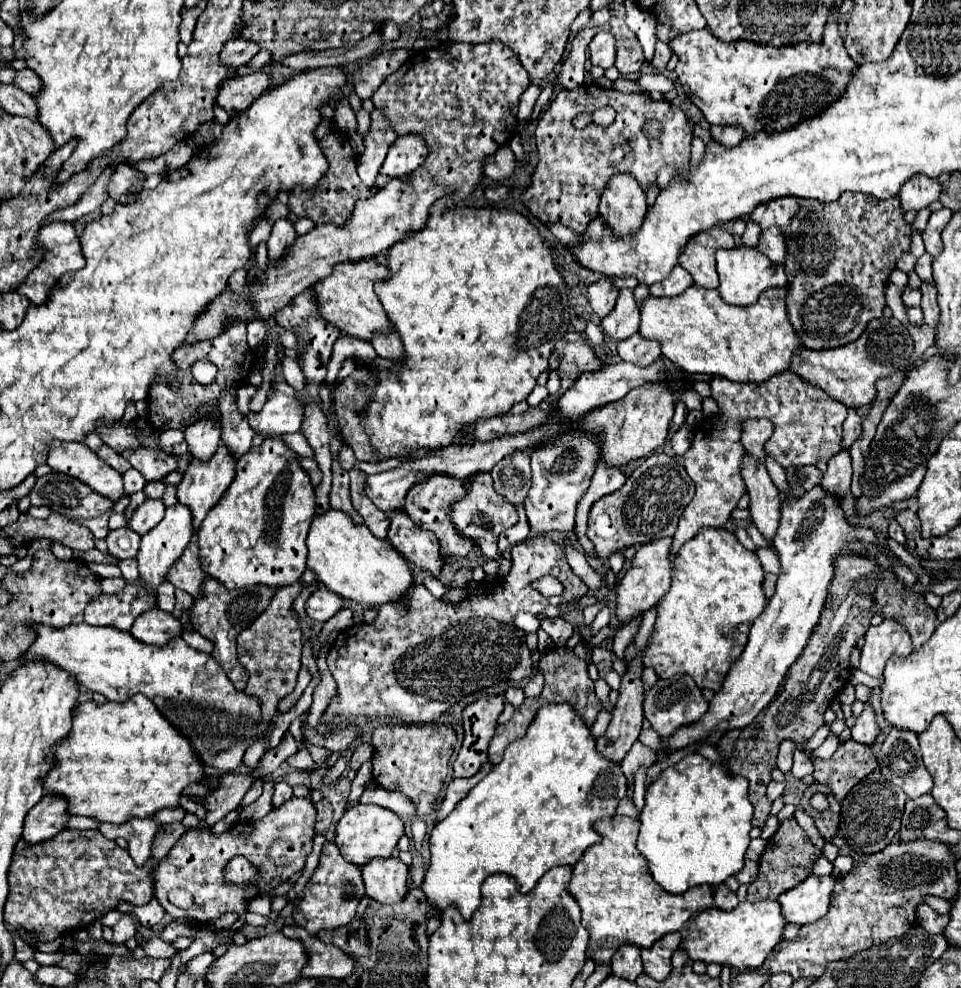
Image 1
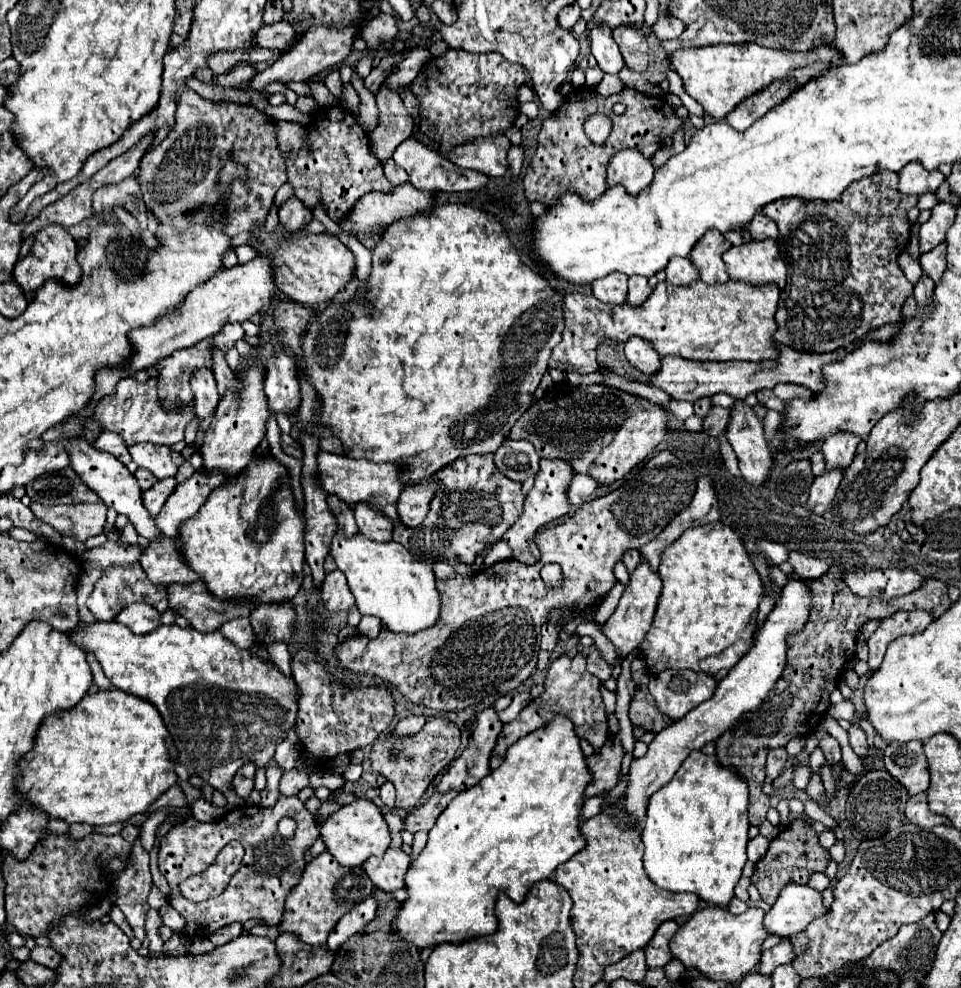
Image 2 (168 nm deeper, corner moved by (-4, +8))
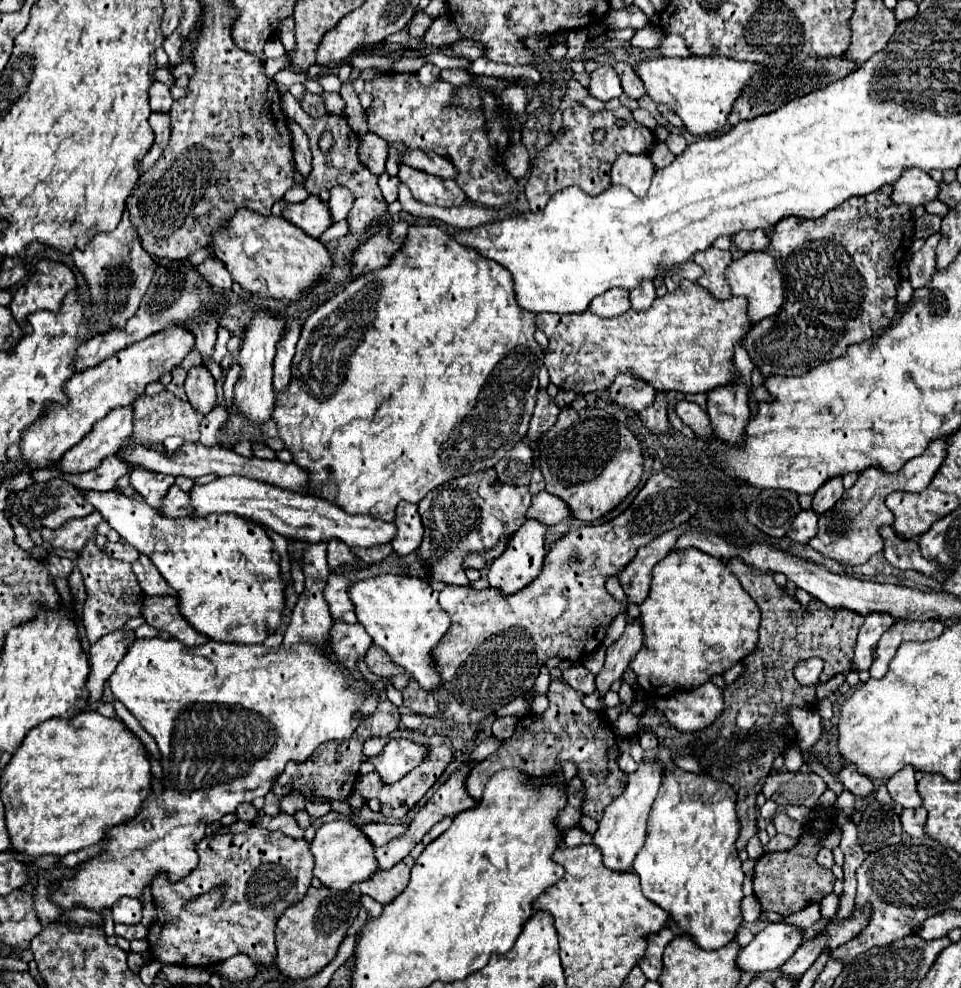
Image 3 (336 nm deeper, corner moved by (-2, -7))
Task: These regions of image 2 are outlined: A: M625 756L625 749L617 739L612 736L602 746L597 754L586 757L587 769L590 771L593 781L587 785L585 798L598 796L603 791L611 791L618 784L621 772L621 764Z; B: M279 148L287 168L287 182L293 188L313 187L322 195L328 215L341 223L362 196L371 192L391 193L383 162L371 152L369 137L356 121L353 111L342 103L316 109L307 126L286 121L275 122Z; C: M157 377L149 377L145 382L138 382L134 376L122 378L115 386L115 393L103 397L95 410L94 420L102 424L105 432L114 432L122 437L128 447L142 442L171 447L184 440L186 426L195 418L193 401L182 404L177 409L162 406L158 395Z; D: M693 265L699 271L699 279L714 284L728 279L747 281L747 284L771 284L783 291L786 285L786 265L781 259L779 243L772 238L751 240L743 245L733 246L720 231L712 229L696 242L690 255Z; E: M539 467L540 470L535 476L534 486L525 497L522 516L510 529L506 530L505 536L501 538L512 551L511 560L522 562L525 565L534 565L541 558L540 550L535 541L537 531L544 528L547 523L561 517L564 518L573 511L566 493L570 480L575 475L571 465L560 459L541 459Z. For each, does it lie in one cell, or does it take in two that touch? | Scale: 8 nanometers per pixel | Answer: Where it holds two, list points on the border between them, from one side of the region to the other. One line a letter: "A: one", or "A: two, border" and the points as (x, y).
A: one
B: one
C: one
D: two, border (733, 246), (730, 246), (721, 255), (725, 271), (730, 278)
E: one

